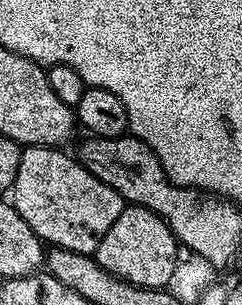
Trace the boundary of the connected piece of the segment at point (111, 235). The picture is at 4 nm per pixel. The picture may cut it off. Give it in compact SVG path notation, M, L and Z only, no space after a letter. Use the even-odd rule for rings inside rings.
M126 205L123 206L120 217L116 217L116 225L104 233L104 241L100 241L96 258L105 271L119 275L132 285L166 289L173 270L180 262L178 251L180 252L178 239L159 215L146 207Z

